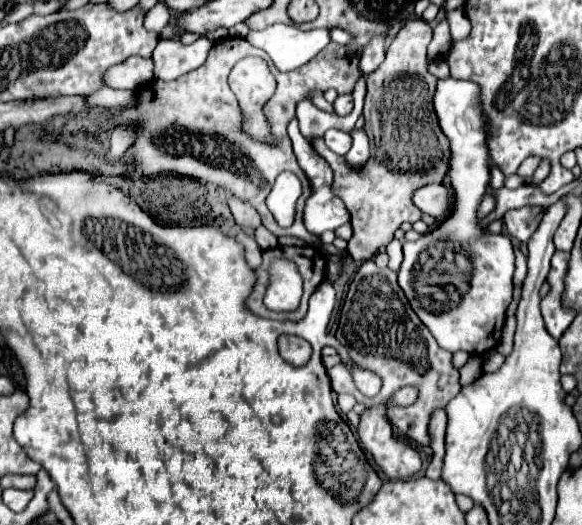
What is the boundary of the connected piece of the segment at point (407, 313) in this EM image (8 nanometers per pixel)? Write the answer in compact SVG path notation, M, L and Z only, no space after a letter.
M372 259L358 269L358 273L354 275L354 281L350 283L350 291L346 295L346 301L340 313L336 339L342 345L346 345L350 353L360 353L360 367L380 375L382 389L376 397L370 397L370 399L360 395L360 391L352 381L350 371L342 363L328 369L332 391L350 393L366 407L374 407L388 401L388 397L404 385L418 387L420 389L418 401L405 408L390 406L388 419L410 439L418 441L420 445L430 445L428 423L432 419L432 413L436 409L444 409L446 403L452 397L456 397L460 391L458 369L450 363L450 351L442 351L438 343L434 343L430 331L426 331L418 315L408 305L404 291L396 283L394 271L390 271L388 267L386 269L376 267Z

